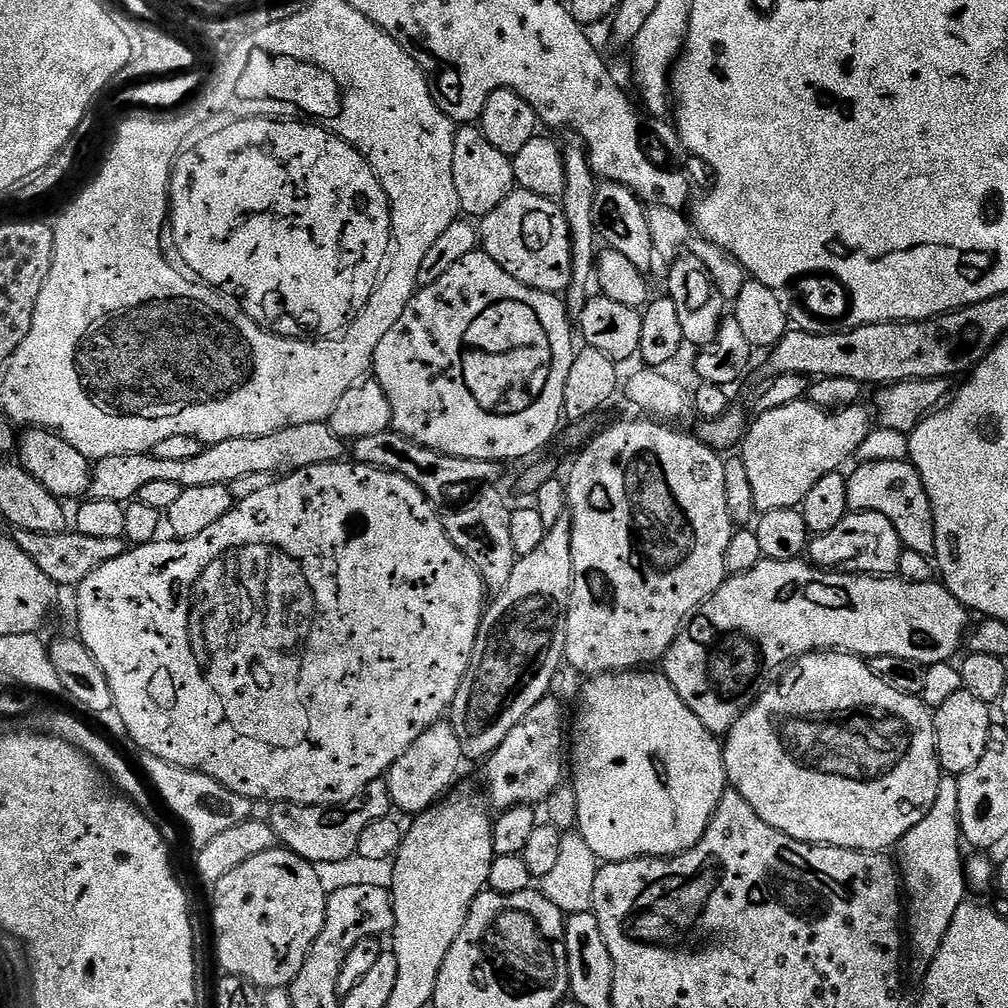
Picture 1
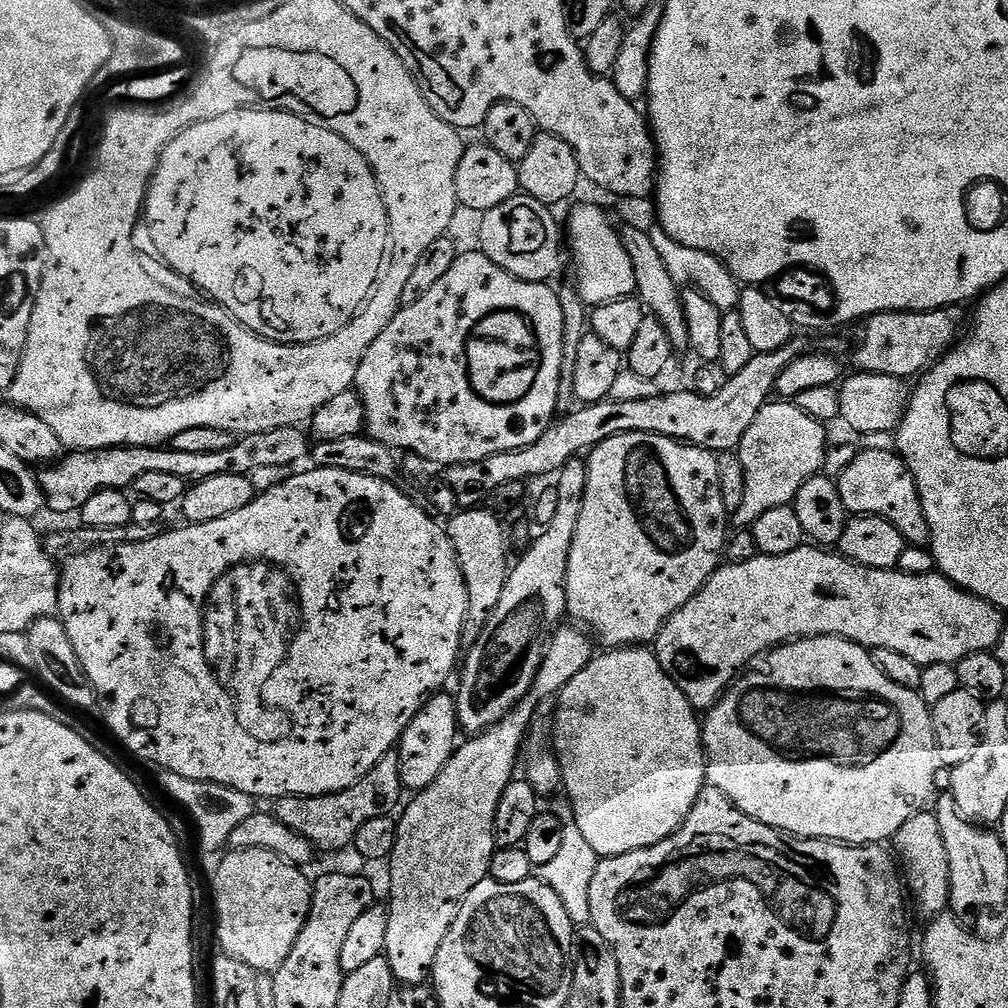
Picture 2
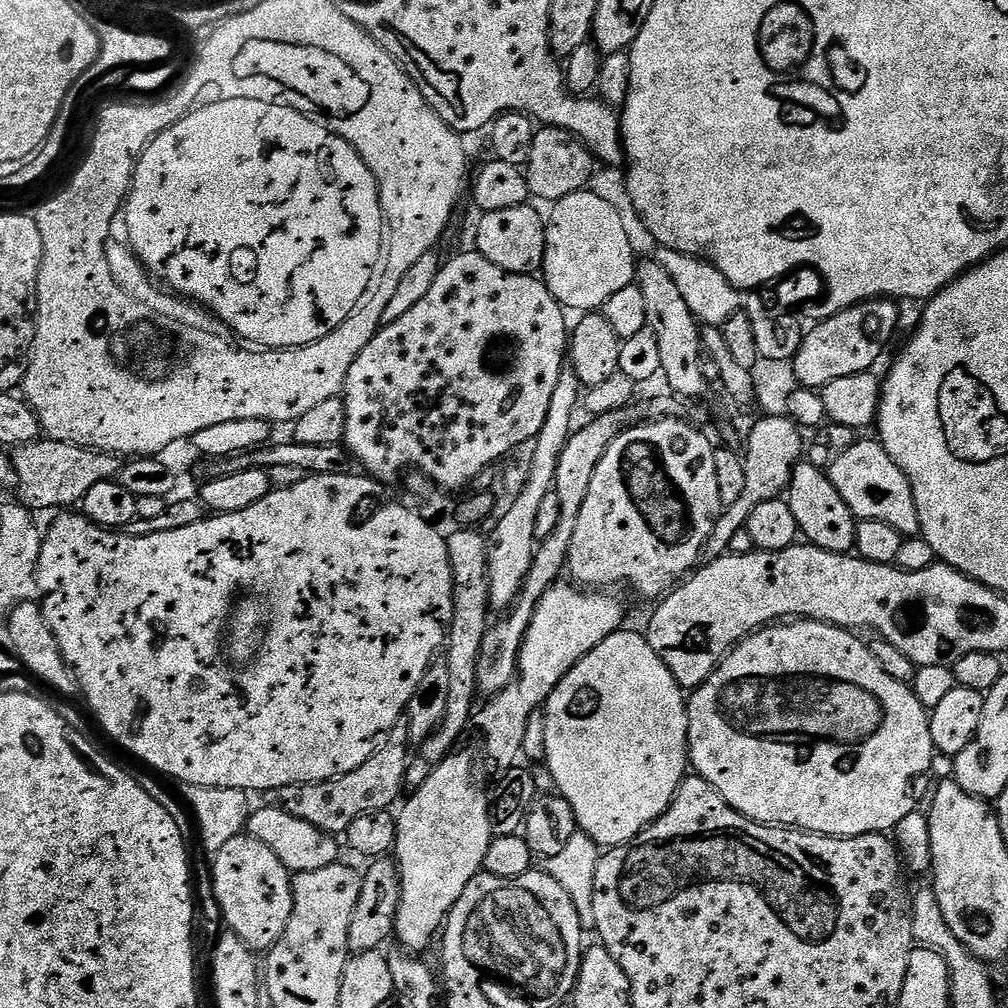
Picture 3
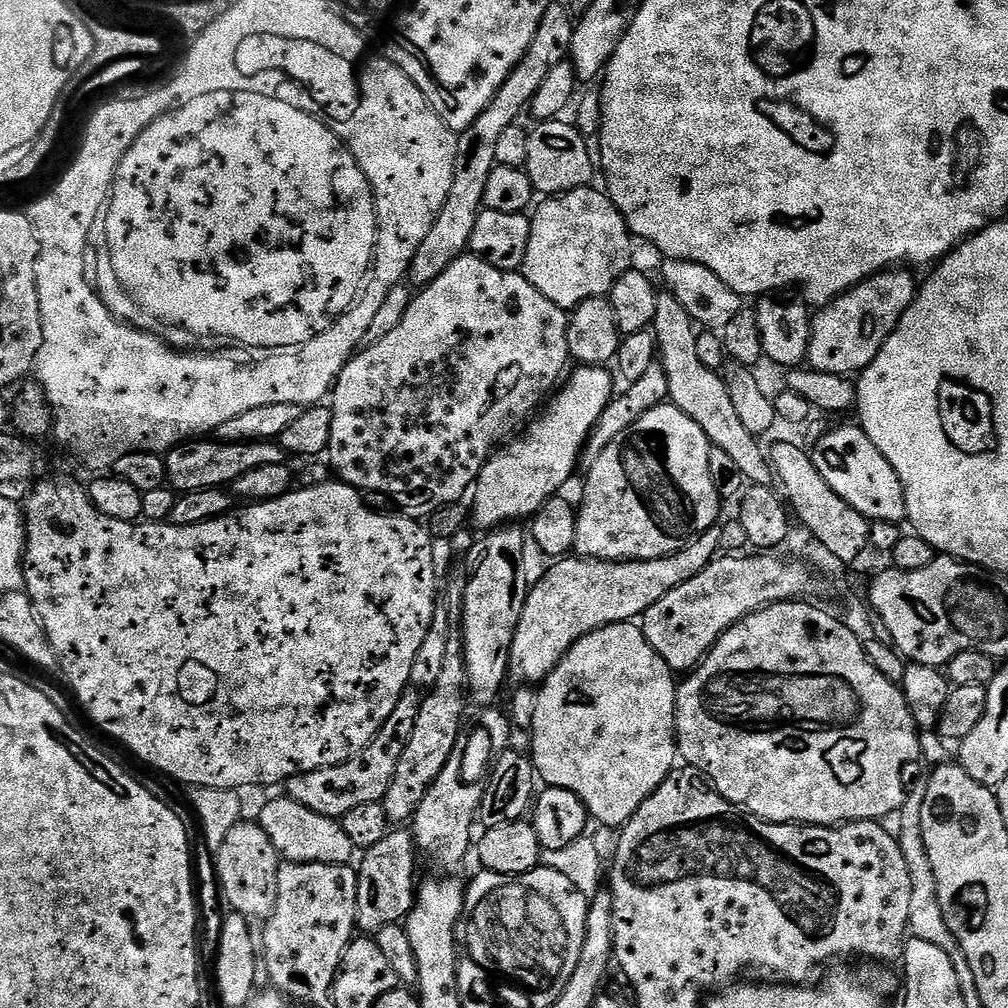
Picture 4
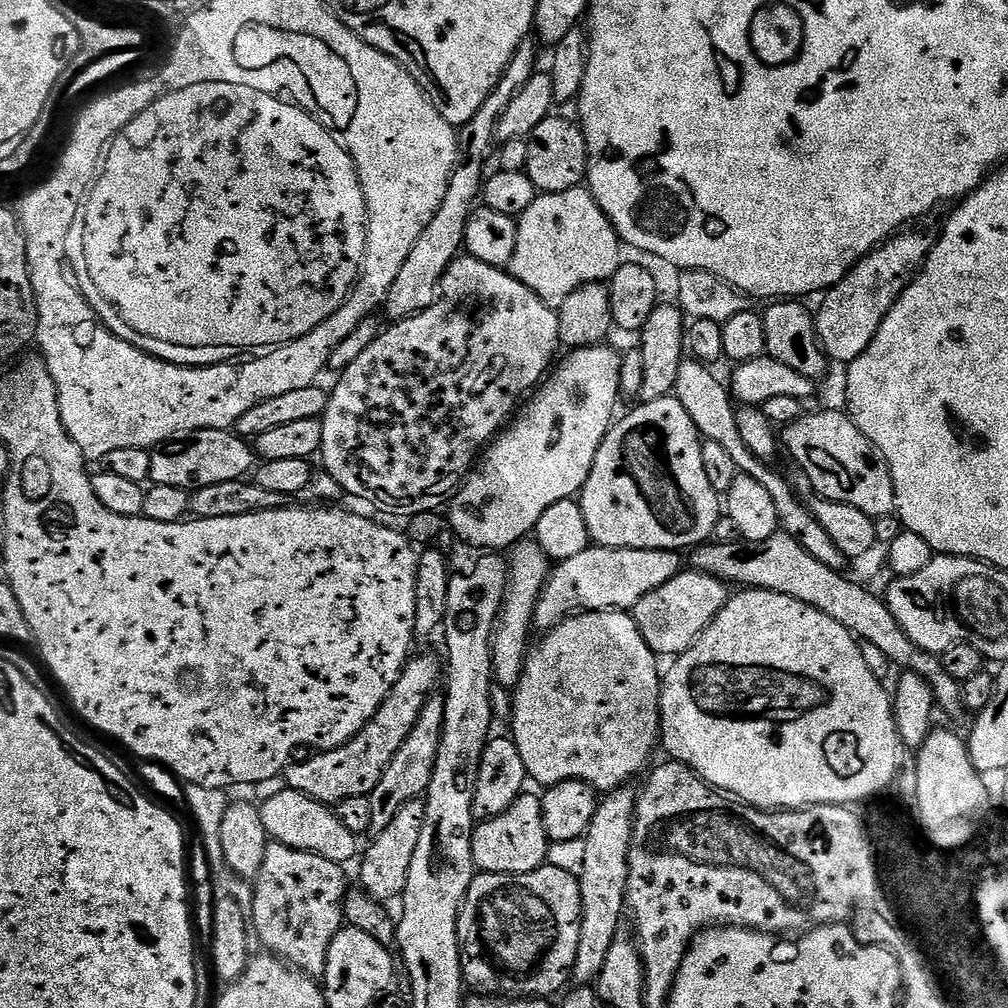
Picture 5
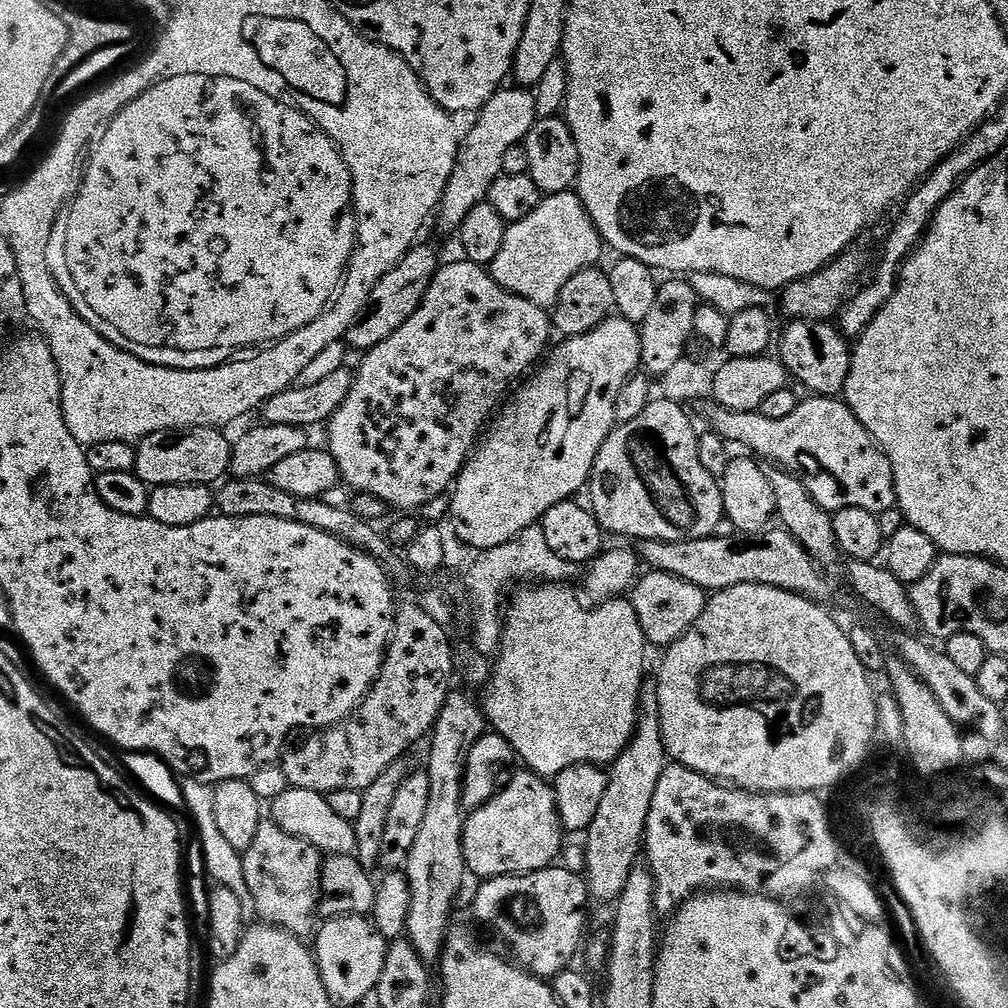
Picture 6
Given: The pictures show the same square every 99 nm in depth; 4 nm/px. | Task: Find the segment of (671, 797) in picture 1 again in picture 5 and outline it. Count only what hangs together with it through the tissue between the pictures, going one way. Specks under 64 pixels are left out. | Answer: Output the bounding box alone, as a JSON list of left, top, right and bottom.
[511,610,662,794]

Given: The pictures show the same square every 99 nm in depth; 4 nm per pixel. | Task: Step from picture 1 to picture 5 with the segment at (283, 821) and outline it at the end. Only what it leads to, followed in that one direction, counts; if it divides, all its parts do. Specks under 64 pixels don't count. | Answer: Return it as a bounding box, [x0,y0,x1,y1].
[282,655,442,806]

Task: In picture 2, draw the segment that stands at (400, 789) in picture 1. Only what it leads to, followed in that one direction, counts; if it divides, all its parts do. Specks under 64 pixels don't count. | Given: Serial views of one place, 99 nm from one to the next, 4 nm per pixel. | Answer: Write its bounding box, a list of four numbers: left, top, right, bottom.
[398,694,462,794]

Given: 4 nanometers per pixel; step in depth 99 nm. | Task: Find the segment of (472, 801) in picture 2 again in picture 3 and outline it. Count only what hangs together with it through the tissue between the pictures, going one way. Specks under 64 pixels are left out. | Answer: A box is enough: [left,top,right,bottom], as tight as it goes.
[394,582,625,954]

